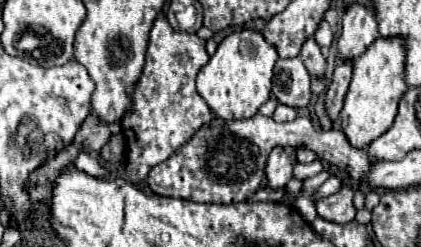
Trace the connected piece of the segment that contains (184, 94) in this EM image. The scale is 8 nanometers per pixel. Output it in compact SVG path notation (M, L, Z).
M165 16L155 20L143 74L131 90L133 108L121 118L121 128L129 150L129 160L125 160L125 174L131 182L137 184L145 180L155 164L167 160L203 124L211 120L209 106L195 90L195 76L207 62L209 54L205 50L205 40L201 40L197 34L175 32Z

